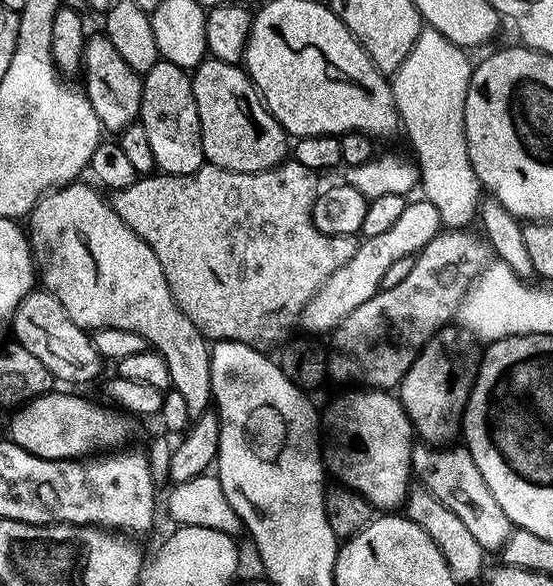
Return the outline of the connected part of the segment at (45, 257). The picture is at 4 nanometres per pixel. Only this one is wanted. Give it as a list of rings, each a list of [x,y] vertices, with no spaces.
[[[82,184],[64,185],[61,189],[55,189],[47,193],[46,196],[41,197],[35,203],[33,211],[28,214],[28,222],[30,221],[30,225],[28,224],[30,252],[34,254],[36,277],[40,282],[41,288],[47,293],[53,293],[54,297],[63,304],[64,311],[68,313],[73,323],[78,324],[82,330],[95,331],[104,328],[119,328],[122,331],[132,331],[142,335],[168,363],[171,388],[185,393],[193,393],[192,391],[200,390],[203,392],[206,387],[206,377],[211,373],[208,339],[203,336],[191,319],[180,311],[179,305],[172,299],[171,288],[168,287],[168,279],[164,279],[164,271],[160,267],[160,259],[156,259],[156,255],[152,255],[152,247],[148,247],[148,243],[144,243],[144,239],[140,239],[140,235],[136,235],[136,231],[132,231],[132,227],[128,227],[128,223],[124,223],[124,219],[120,219],[120,215],[116,215],[116,211],[110,206],[110,202],[105,196],[101,197],[92,186]]]

